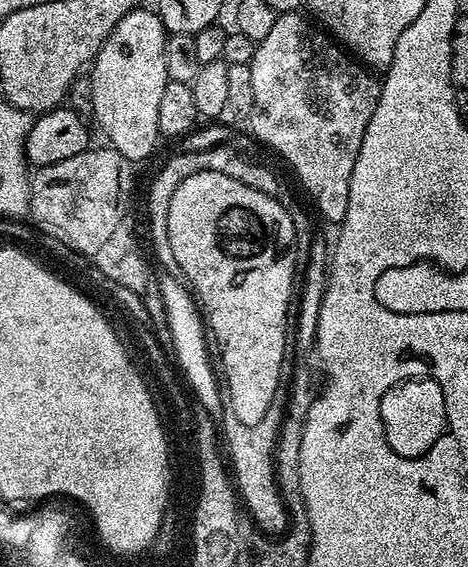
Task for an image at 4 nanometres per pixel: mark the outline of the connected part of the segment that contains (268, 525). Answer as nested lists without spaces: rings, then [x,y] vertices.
[[[276,399],[269,411],[265,411],[261,423],[246,425],[232,420],[227,429],[227,445],[231,448],[229,469],[241,498],[242,508],[249,514],[251,521],[267,535],[282,535],[289,528],[287,501],[280,495],[279,483],[275,479],[275,439],[279,435],[284,412],[284,402]]]

